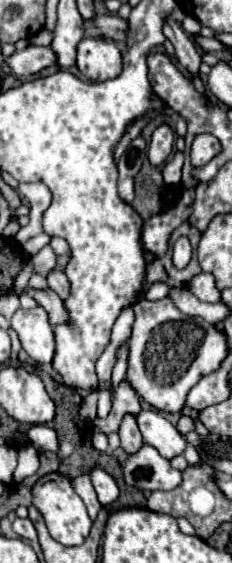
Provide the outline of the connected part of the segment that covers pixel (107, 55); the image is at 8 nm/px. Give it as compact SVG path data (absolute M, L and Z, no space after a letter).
M86 37L78 45L76 67L90 81L114 79L122 71L122 53L112 41Z

